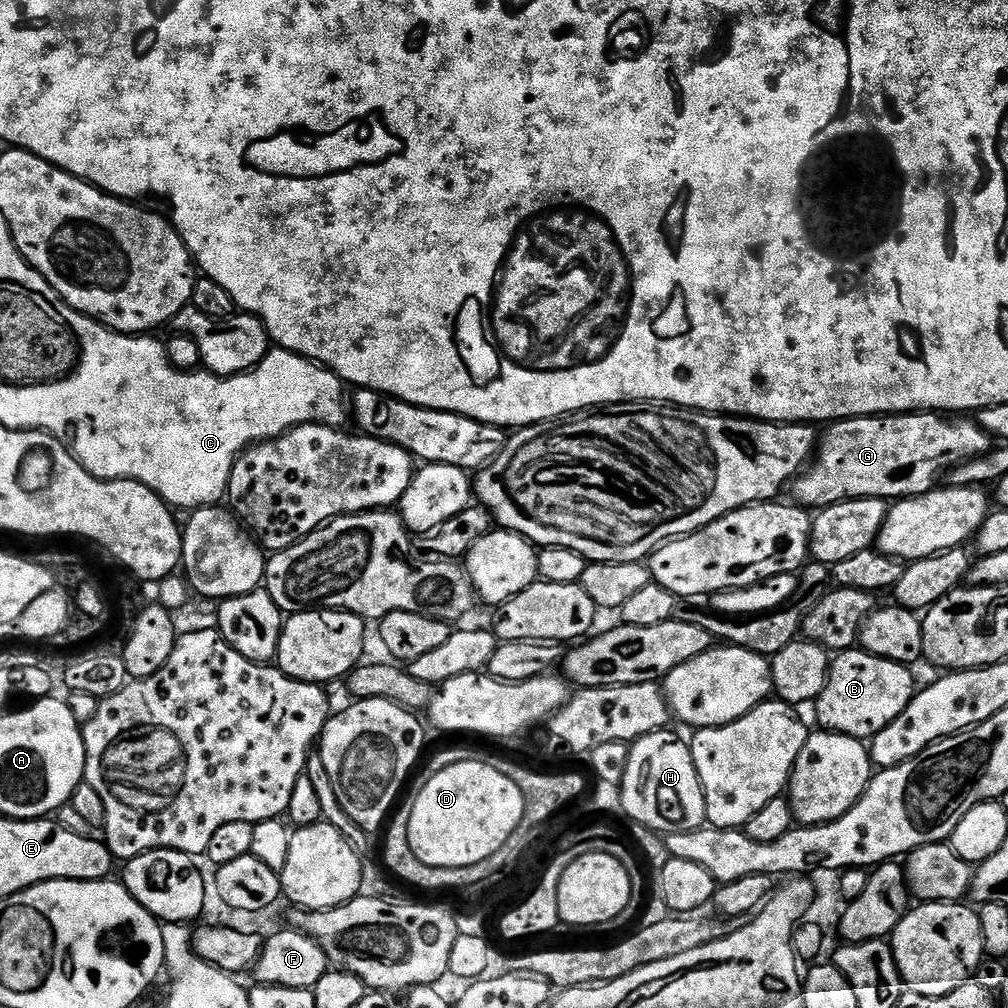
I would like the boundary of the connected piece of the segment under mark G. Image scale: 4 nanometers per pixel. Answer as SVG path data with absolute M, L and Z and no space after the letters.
M935 412L897 414L894 416L859 416L837 420L825 427L814 459L791 481L791 499L808 510L828 508L843 500L882 500L895 502L910 496L921 496L937 487L936 480L952 468L986 454L993 447L993 437L968 418L945 418Z

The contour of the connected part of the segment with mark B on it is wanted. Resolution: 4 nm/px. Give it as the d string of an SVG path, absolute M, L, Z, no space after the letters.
M853 646L846 652L831 657L828 666L828 681L820 697L814 701L816 720L825 732L837 732L843 736L853 736L855 740L871 741L906 706L910 706L912 697L918 691L918 683L912 677L913 669L907 664L890 662L878 658Z

